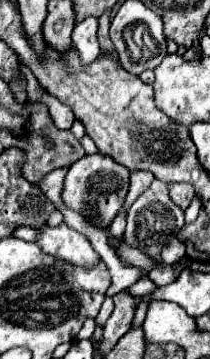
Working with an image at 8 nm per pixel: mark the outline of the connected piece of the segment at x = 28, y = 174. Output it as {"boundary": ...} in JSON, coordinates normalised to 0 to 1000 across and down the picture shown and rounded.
{"boundary":[[[133,287],[133,298],[152,304],[152,348],[133,348],[133,393],[105,393],[114,426],[124,426],[114,454],[105,454],[105,493],[143,510],[181,510],[219,482],[276,465],[362,454],[371,437],[400,432],[400,415],[381,393],[343,376],[343,365],[286,365],[248,343],[248,326],[210,287]]]}

